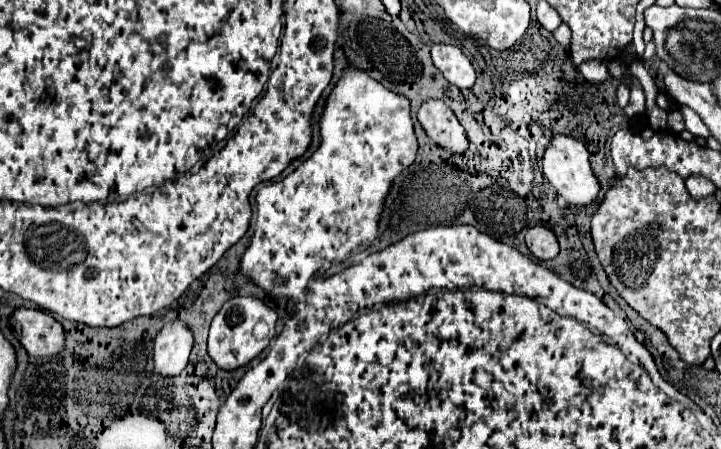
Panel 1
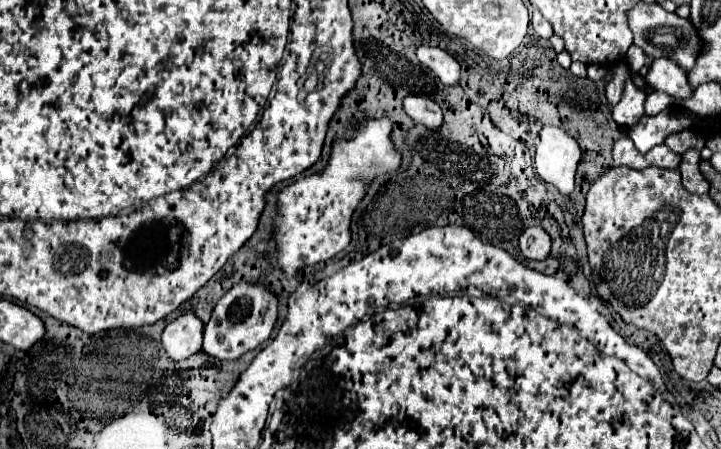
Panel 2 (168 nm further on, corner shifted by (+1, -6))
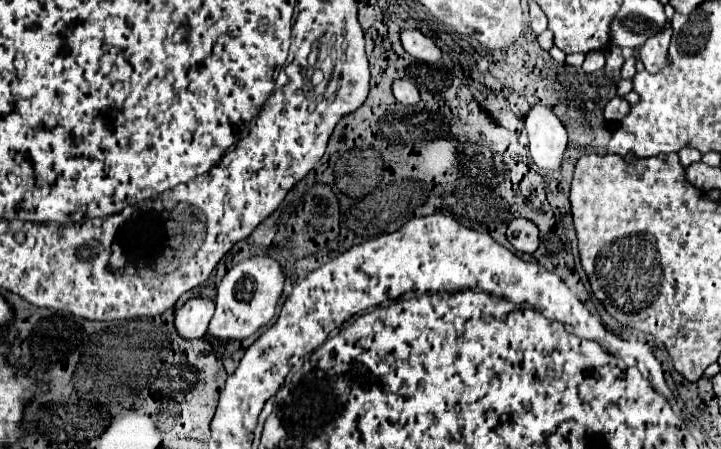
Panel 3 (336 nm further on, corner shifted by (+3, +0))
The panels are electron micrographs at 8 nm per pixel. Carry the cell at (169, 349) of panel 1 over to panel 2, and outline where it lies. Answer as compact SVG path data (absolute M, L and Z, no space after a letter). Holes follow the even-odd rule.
M185 312L163 330L163 348L171 360L185 360L191 354L201 350L203 340L203 322L193 312Z

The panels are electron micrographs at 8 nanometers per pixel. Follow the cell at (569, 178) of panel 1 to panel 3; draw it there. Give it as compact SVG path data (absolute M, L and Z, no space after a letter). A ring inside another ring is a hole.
M533 106L525 116L533 162L543 170L561 170L567 150L567 130L545 106Z

